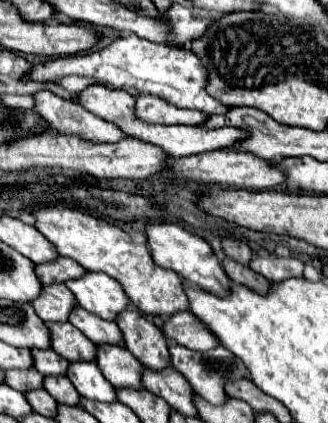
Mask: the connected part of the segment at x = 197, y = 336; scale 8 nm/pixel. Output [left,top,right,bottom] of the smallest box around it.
[162,311,218,351]

